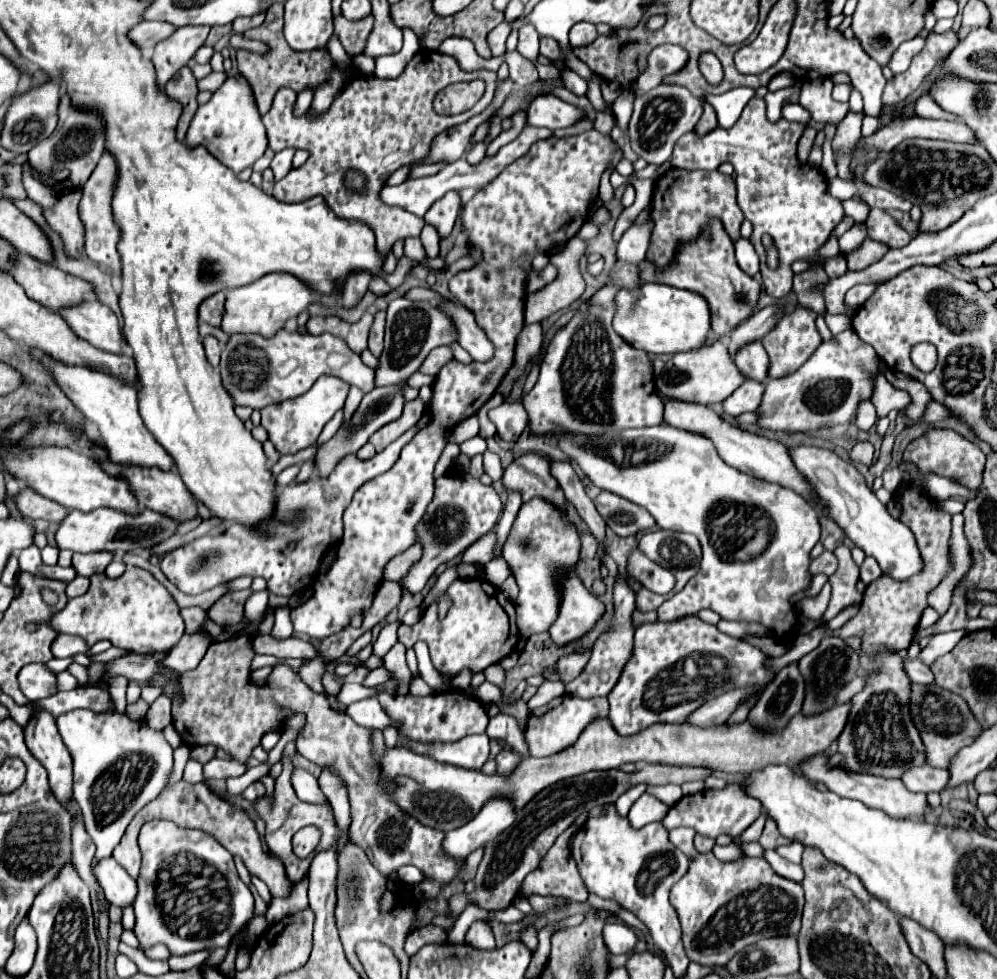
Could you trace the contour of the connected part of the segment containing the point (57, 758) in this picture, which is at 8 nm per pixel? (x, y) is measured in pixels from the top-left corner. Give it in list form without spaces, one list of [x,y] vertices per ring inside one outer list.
[[[39,708],[33,712],[29,724],[25,726],[25,744],[49,772],[49,784],[57,800],[59,802],[71,800],[73,794],[71,756],[57,732],[55,718],[47,710]]]

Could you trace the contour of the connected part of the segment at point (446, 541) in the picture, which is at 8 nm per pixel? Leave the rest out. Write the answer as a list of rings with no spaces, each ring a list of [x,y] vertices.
[[[449,474],[435,480],[435,496],[427,506],[423,520],[417,524],[417,542],[423,546],[423,556],[399,580],[399,586],[409,592],[421,592],[441,564],[457,560],[479,536],[487,534],[501,514],[501,498],[493,486],[483,486],[469,474]]]

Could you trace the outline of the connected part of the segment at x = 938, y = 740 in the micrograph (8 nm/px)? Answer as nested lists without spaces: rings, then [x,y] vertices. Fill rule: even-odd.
[[[911,684],[911,720],[915,728],[919,728],[919,736],[923,736],[923,746],[927,748],[927,764],[935,768],[947,768],[951,756],[955,756],[961,748],[969,746],[979,734],[981,724],[975,720],[965,700],[949,690],[943,690],[937,684],[921,686]]]

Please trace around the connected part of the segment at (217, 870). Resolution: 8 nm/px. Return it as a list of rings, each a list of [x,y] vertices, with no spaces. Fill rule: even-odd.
[[[153,820],[141,828],[139,848],[143,854],[141,874],[137,878],[139,894],[135,898],[135,936],[141,942],[141,948],[149,948],[153,944],[165,944],[171,954],[189,954],[197,950],[211,948],[227,948],[233,936],[253,918],[253,894],[243,884],[239,874],[235,874],[233,856],[211,836],[201,830],[185,830],[177,828],[173,822]]]

